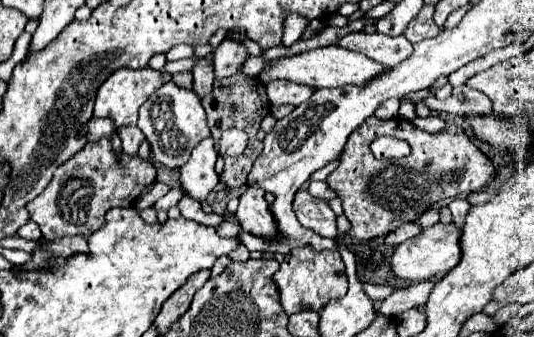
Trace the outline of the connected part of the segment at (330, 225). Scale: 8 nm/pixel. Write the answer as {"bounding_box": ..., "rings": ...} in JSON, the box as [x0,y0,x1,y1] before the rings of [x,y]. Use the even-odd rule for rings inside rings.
{"bounding_box":[293,191,337,237],"rings":[[[299,191],[293,201],[297,219],[303,223],[303,227],[313,229],[319,235],[335,237],[337,225],[335,225],[335,213],[329,209],[325,201],[319,201],[309,191]]]}

